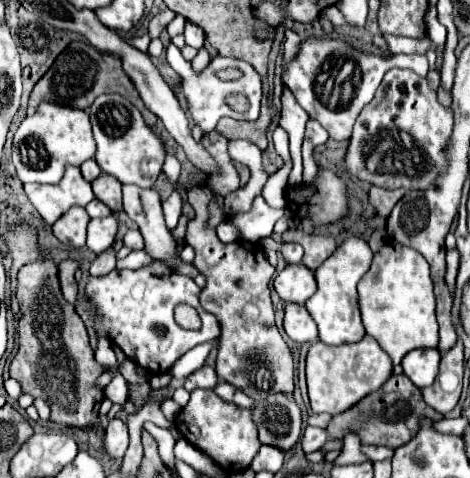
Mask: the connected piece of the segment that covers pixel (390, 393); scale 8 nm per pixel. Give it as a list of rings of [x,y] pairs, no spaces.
[[[391,376],[387,384],[383,384],[377,392],[365,396],[359,404],[349,408],[343,414],[337,414],[329,426],[327,432],[331,438],[343,438],[347,432],[355,432],[363,444],[377,444],[377,446],[389,446],[389,448],[399,448],[407,444],[413,436],[415,430],[419,430],[419,424],[423,418],[429,420],[441,420],[443,416],[435,410],[431,410],[423,396],[421,390],[405,376]]]

